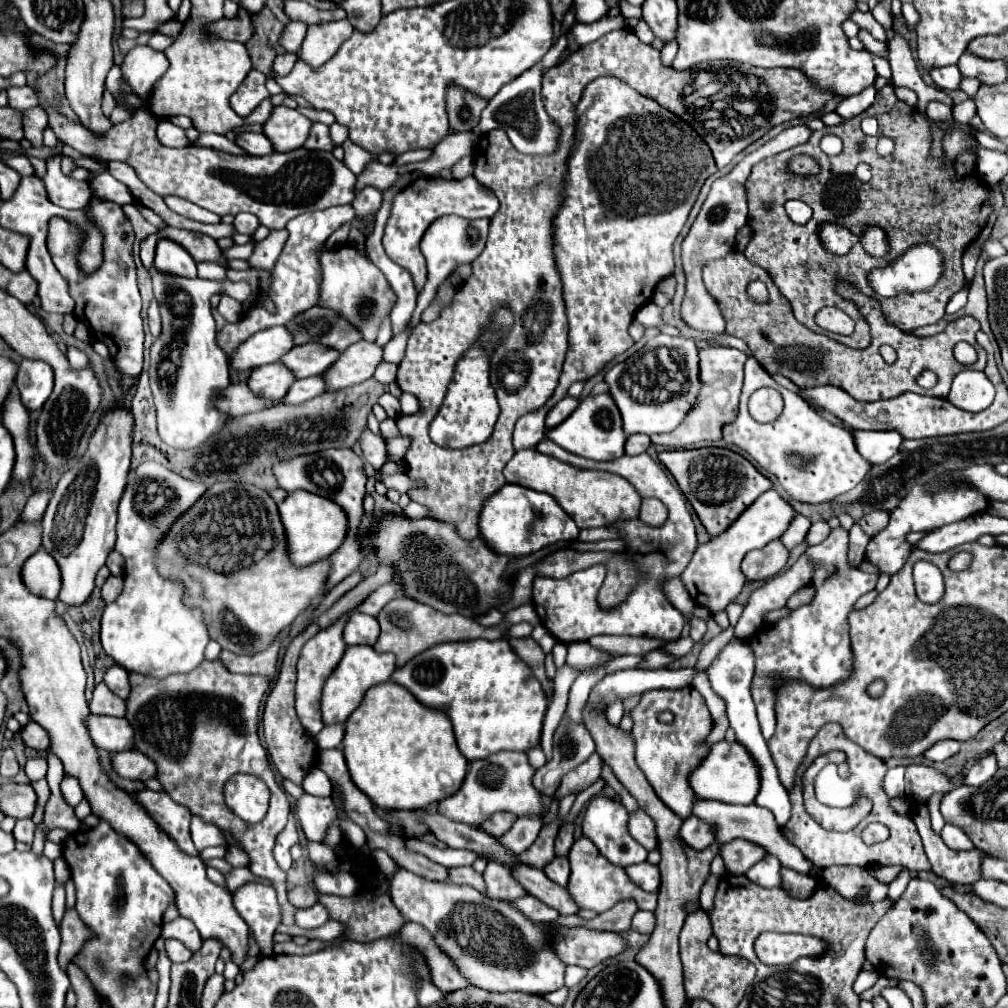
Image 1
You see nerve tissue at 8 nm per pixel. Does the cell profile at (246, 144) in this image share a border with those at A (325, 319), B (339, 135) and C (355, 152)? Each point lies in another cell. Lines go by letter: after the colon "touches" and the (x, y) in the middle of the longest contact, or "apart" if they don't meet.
A: apart
B: apart
C: apart

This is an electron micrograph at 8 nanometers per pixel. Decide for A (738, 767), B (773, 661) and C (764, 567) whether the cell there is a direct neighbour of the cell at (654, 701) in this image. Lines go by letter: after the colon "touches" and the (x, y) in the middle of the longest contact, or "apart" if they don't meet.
A: touches (691, 771)
B: apart
C: apart

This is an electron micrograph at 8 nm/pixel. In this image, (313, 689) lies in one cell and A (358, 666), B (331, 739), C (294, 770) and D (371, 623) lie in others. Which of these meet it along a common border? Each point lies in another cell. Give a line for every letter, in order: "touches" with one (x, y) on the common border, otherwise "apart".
A: touches (323, 686)
B: touches (318, 732)
C: touches (295, 688)
D: touches (342, 631)

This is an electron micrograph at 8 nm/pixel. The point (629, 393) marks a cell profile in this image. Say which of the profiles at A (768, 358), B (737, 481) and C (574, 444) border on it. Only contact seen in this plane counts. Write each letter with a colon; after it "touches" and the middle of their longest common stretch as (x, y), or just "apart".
A: apart
B: apart
C: touches (618, 412)

